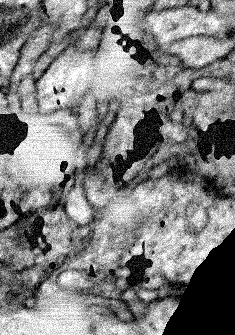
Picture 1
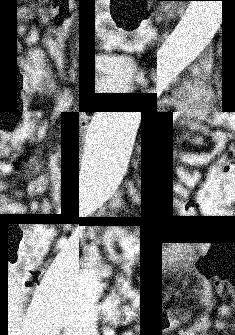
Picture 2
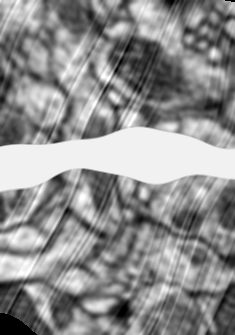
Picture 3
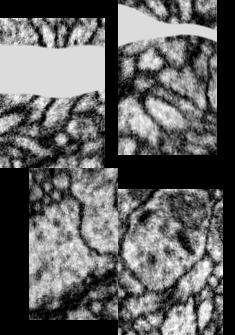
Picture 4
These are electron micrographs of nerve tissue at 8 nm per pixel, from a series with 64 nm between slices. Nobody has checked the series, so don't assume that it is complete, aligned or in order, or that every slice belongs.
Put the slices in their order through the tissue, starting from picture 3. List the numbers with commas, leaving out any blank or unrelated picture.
3, 2, 1, 4

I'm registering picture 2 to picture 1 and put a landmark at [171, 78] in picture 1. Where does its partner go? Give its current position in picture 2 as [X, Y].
[92, 250]

